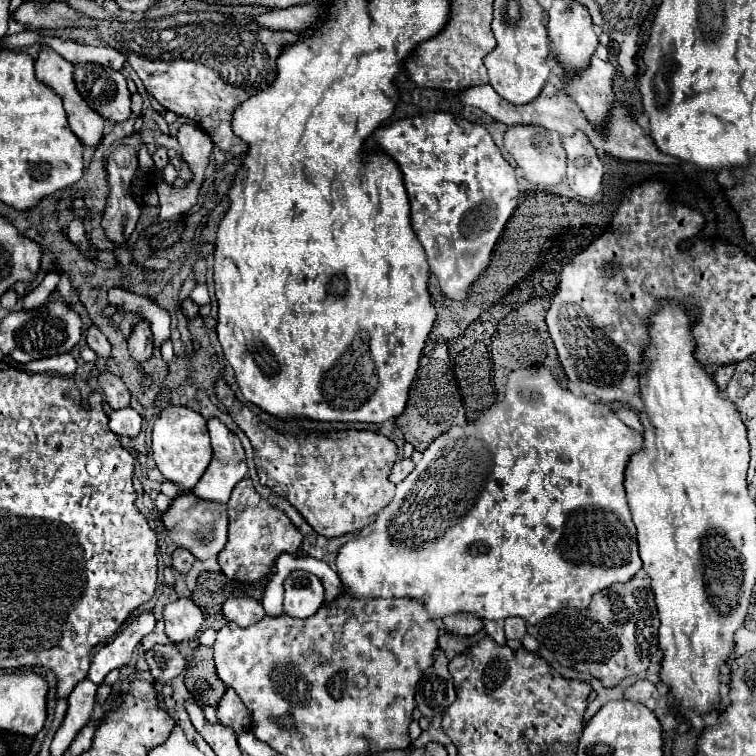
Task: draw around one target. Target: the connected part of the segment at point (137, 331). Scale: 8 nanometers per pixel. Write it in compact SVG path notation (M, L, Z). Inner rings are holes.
M141 319L133 327L127 343L129 343L129 353L135 361L143 363L151 357L151 353L153 353L153 333L151 333L151 327L149 327L147 319Z

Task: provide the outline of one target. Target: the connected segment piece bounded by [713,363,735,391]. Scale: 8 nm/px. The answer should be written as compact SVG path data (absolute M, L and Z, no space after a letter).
M731 363L731 365L721 365L721 367L717 367L717 369L715 369L713 379L715 379L715 383L719 385L719 389L721 389L721 391L727 387L727 383L729 383L729 379L731 379L733 371L735 371L735 363Z

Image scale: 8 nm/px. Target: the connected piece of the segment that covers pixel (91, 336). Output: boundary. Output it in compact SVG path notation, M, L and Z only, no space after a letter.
M91 325L87 329L87 345L101 357L109 357L111 355L111 345L109 345L107 337L95 325Z

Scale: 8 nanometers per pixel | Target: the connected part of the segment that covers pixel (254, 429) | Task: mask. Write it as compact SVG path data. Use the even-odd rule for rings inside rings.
M225 379L215 381L215 395L251 441L259 481L285 497L323 537L361 531L391 503L395 485L387 477L397 459L397 447L385 435L355 429L341 431L333 437L315 437L307 433L283 435L245 407L233 395Z

